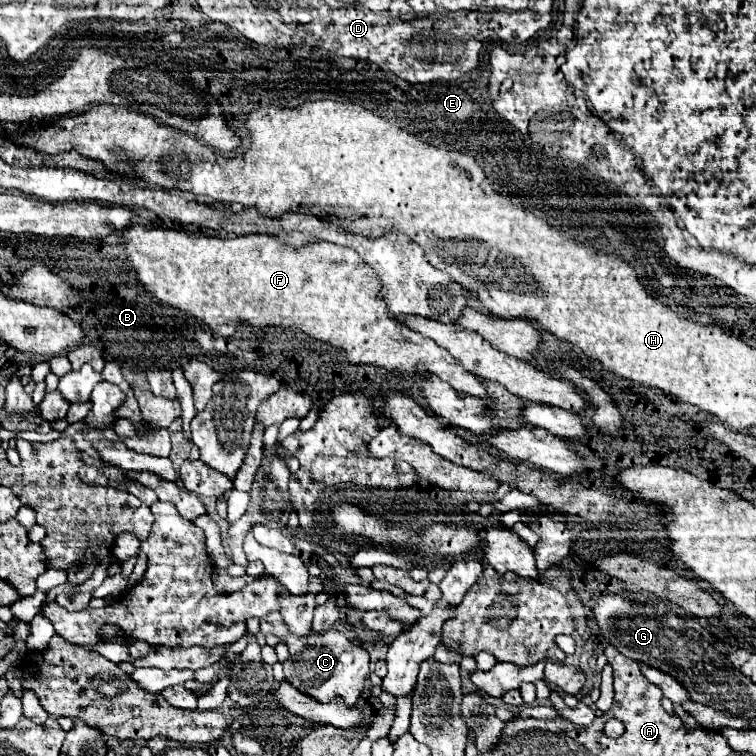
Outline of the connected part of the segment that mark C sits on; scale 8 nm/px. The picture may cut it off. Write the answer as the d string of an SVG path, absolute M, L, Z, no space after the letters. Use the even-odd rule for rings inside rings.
M271 612L269 616L261 618L261 632L275 634L289 646L289 660L283 662L283 668L285 668L285 678L297 690L317 698L319 702L331 702L333 698L339 696L349 706L357 704L357 700L365 688L365 678L367 678L369 666L371 666L371 660L369 660L369 654L365 648L347 640L345 634L339 630L327 630L323 634L311 632L303 638L293 636L287 630L279 612Z

